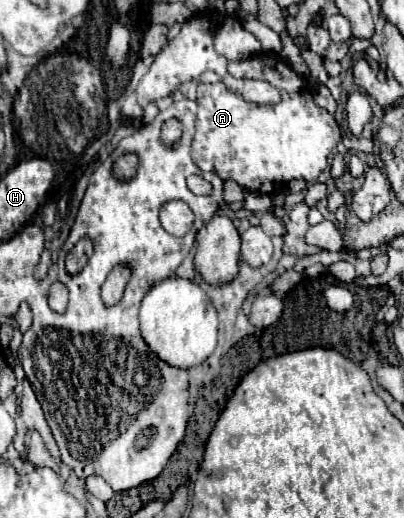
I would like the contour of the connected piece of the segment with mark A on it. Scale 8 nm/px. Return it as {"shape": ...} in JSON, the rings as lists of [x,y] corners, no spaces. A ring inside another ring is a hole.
{"shape":[[[255,54],[245,60],[237,60],[229,64],[229,74],[235,78],[259,78],[275,84],[281,92],[281,102],[275,106],[257,106],[241,100],[233,92],[225,88],[225,84],[199,84],[197,86],[197,132],[193,138],[193,162],[203,172],[217,172],[223,180],[233,180],[241,188],[259,192],[259,194],[275,194],[279,186],[301,178],[305,182],[317,180],[317,176],[329,166],[329,156],[341,142],[341,128],[335,116],[321,108],[315,98],[313,90],[309,88],[307,80],[293,72],[293,68],[275,54]]]}

